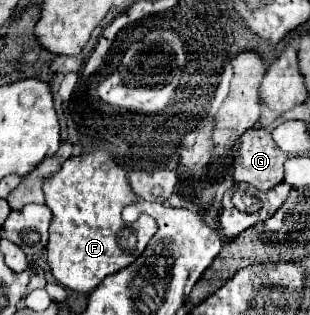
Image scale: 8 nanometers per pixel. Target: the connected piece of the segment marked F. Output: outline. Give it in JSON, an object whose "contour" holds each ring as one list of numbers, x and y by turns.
{"contour":[[104,149,84,151,76,157,66,159,60,171,56,171,44,179,44,195,46,195,46,205,52,211,52,223,48,229,50,239,46,245,48,263,52,267,52,275,56,277,56,281,68,289,74,289,80,293,90,293,104,281,104,277,130,265,142,253,142,249,148,245,150,237,156,233,156,221,146,213,142,213,134,223,122,221,122,217,120,217,122,209,126,205,136,203,138,197,128,183,126,171]]}

